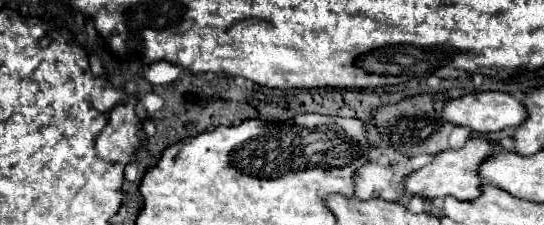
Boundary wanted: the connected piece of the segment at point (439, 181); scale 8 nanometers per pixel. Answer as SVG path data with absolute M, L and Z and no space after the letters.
M473 138L459 150L445 150L435 154L433 162L417 172L413 172L405 180L405 188L411 194L419 194L425 198L443 198L443 196L455 196L457 200L473 200L481 194L481 176L479 166L483 160L487 160L491 154L497 154L501 148L497 142L489 142L485 138Z

